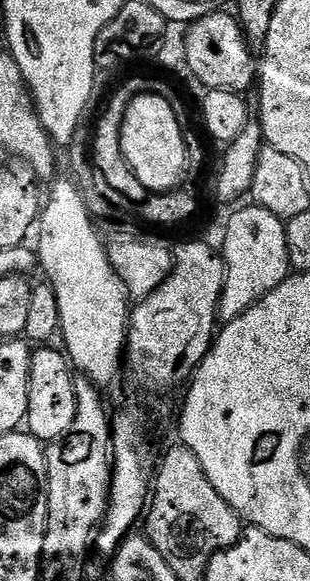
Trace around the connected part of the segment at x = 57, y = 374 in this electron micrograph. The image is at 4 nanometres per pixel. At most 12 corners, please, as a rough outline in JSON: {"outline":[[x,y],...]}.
{"outline":[[36,348],[25,429],[58,441],[77,413],[66,352]]}

